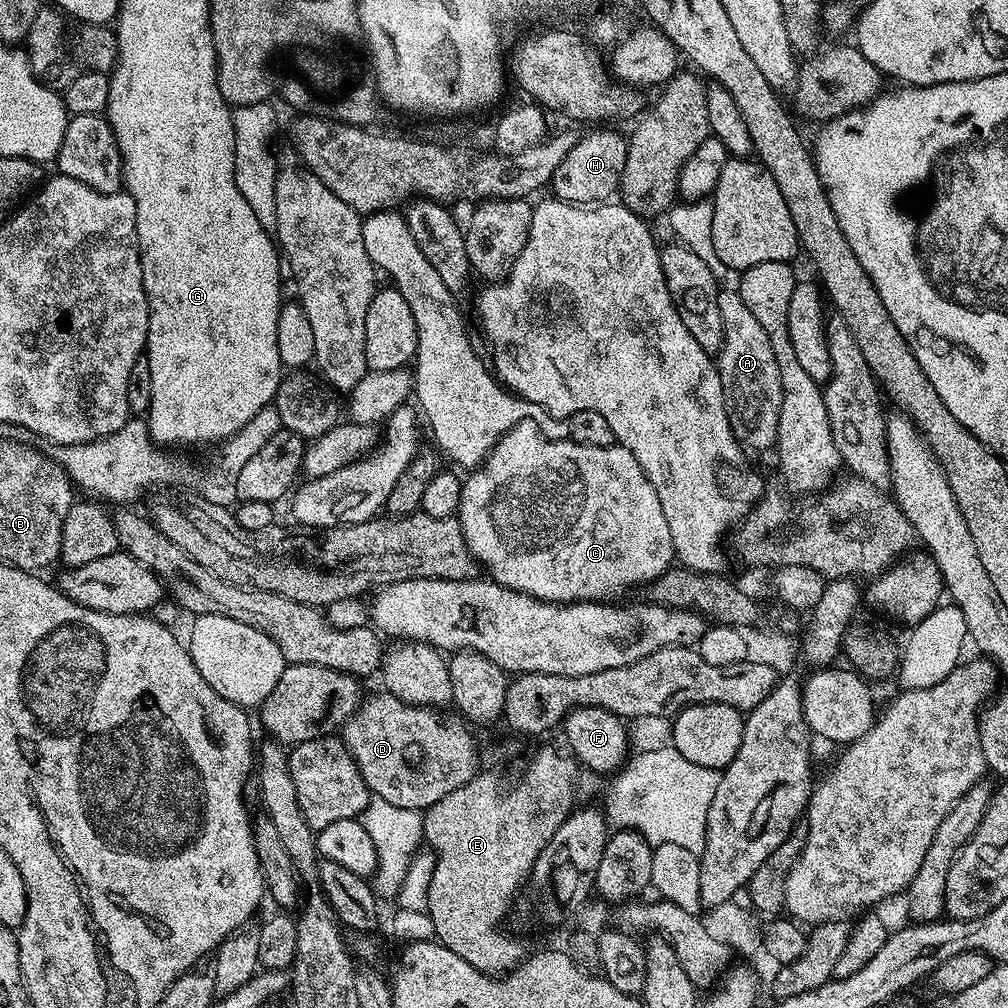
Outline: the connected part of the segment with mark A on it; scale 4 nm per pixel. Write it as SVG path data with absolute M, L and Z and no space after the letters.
M721 291L718 298L718 310L722 310L722 326L724 327L724 344L715 357L716 369L722 378L722 394L726 402L728 417L736 438L745 449L771 449L778 434L778 414L782 410L782 378L778 378L778 362L774 362L774 350L770 350L770 338L766 338L766 330L750 314L746 302L742 302L739 291Z

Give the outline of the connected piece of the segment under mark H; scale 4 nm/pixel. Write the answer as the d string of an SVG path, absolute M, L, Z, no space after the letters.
M596 126L593 132L584 132L580 140L570 150L570 154L566 154L566 158L562 158L562 162L558 166L558 170L554 170L552 182L550 185L551 195L557 200L565 200L571 204L599 204L608 202L617 195L620 187L620 179L622 178L622 170L626 166L626 150L628 149L628 141L625 133L615 132L612 126Z

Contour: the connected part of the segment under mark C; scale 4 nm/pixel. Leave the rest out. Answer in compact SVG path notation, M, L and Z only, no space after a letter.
M523 420L518 422L505 436L492 447L492 452L475 470L467 473L463 481L464 489L460 499L458 519L462 526L462 534L466 538L466 546L472 551L472 557L477 565L484 568L489 577L497 584L512 588L515 592L525 592L538 600L551 604L578 604L581 602L612 602L623 592L631 588L647 586L656 580L663 572L667 572L674 564L670 526L666 526L666 514L662 514L662 502L658 502L658 490L646 478L642 466L638 466L638 458L630 454L628 448L621 444L610 446L586 446L576 444L571 438L566 440L551 440L540 435L537 421Z

